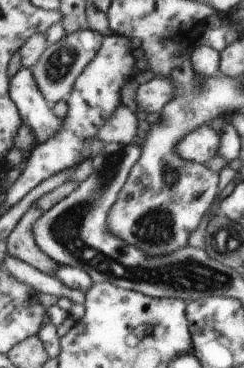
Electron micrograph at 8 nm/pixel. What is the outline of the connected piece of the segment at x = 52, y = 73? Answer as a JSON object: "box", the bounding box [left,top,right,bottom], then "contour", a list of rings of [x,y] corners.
{"box":[31,28,104,106],"contour":[[[83,28],[75,30],[75,32],[71,32],[68,35],[66,34],[54,44],[49,43],[45,52],[41,54],[41,58],[39,58],[37,64],[31,70],[35,82],[37,82],[37,86],[41,90],[41,94],[45,96],[45,100],[51,106],[59,101],[66,101],[69,98],[77,77],[95,58],[95,55],[101,48],[103,39],[104,37],[101,34],[89,28]]]}

